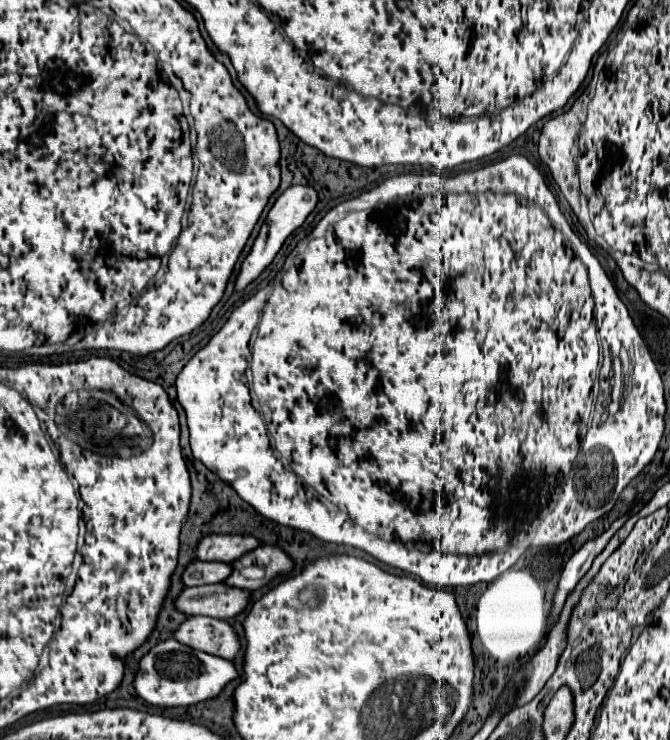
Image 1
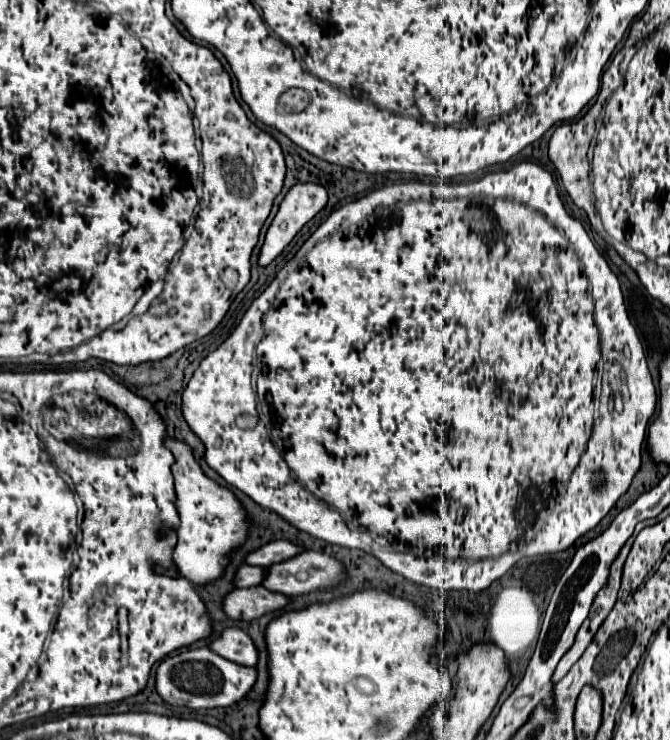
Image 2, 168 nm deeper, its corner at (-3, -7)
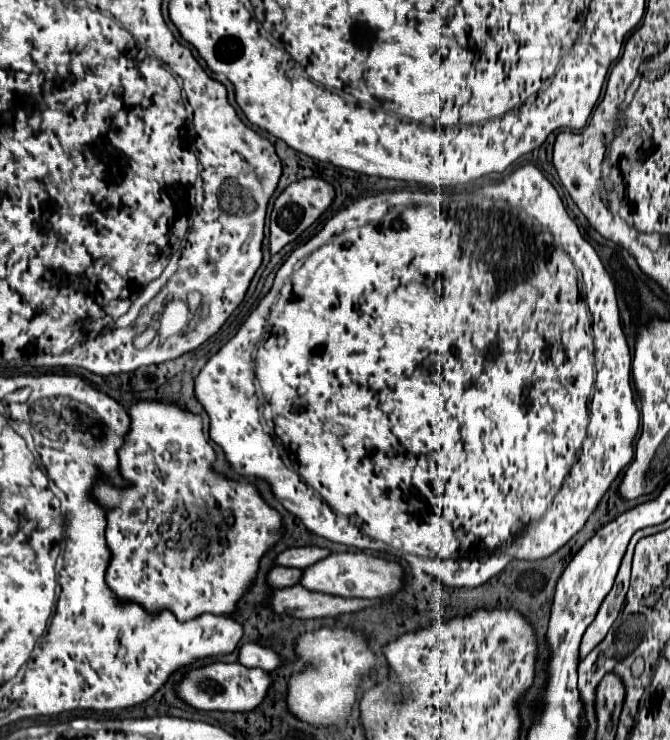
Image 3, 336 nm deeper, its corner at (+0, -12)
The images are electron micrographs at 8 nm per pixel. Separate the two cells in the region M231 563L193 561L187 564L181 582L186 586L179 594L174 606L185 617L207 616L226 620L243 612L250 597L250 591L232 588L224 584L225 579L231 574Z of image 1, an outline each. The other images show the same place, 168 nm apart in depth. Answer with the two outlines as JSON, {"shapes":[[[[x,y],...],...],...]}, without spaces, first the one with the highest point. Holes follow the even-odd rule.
{"shapes":[[[[193,561],[183,570],[181,582],[186,587],[224,583],[231,571],[231,563]]],[[[218,583],[185,587],[178,597],[174,606],[185,617],[207,616],[226,620],[244,611],[250,591]]]]}

